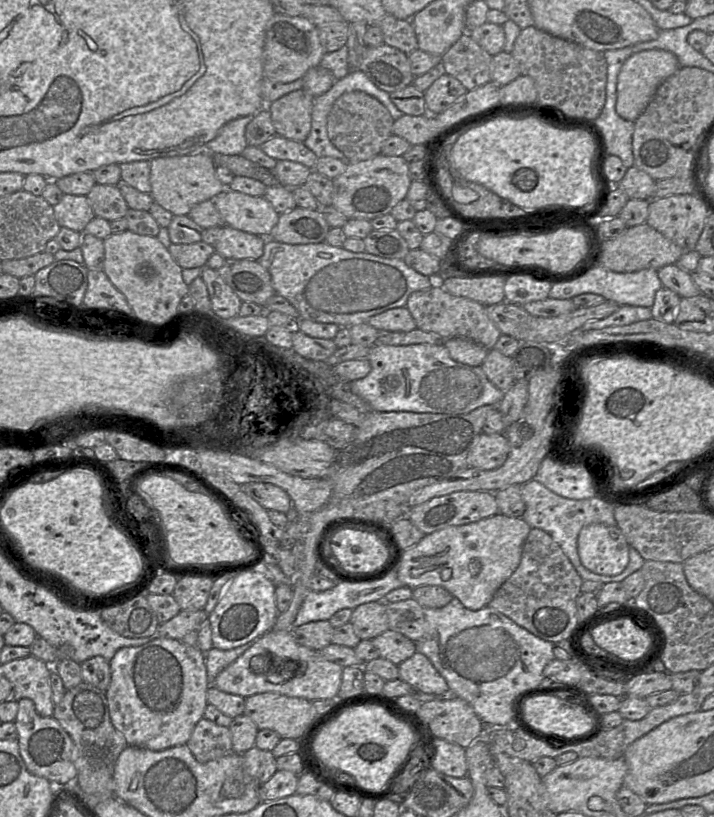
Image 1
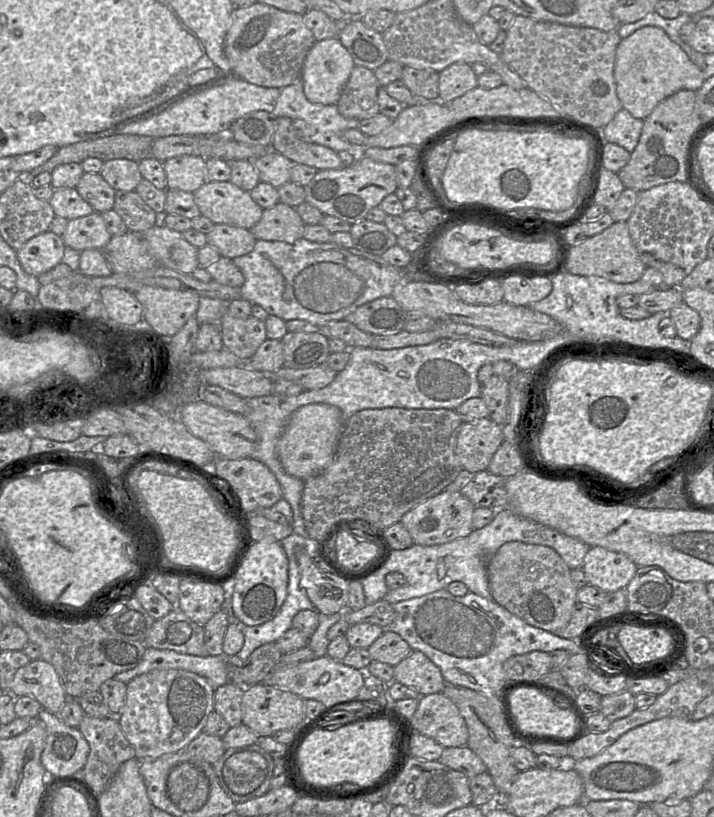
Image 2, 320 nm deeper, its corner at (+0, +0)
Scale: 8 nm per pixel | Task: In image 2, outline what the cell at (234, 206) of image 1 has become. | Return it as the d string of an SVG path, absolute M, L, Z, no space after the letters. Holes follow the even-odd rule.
M206 181L193 194L201 215L214 224L251 230L263 214L263 208L250 193L231 181Z

